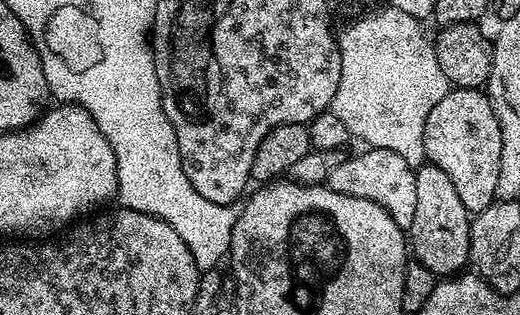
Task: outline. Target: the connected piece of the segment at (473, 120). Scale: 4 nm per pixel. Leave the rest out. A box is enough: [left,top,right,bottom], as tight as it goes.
[425,89,501,215]

